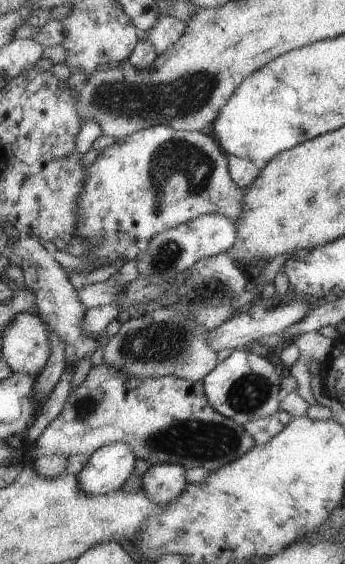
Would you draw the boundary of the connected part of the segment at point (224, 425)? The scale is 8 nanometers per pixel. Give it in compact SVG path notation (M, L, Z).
M99 363L97 366L92 366L91 370L87 373L87 376L83 379L81 384L78 384L67 397L63 410L59 413L59 416L49 423L49 426L41 433L41 436L34 442L32 447L33 460L40 459L44 456L55 455L85 455L90 457L92 452L95 452L98 448L110 445L111 443L123 443L132 450L132 453L136 458L141 460L149 460L152 465L159 463L175 463L176 465L184 466L186 469L204 468L209 473L221 468L223 465L229 464L232 460L242 456L244 452L247 452L256 442L244 431L241 425L238 425L235 421L221 416L216 410L213 410L204 393L203 381L190 381L182 379L173 375L167 375L162 377L141 377L140 379L125 379L123 380L122 372L114 366L107 363Z

